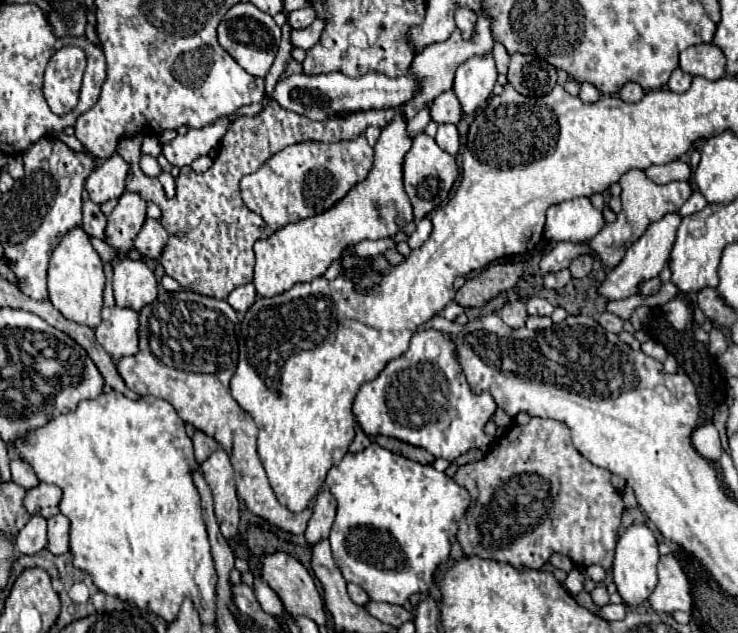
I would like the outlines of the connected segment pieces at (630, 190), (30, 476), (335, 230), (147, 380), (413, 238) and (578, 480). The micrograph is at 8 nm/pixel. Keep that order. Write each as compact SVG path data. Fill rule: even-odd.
M631 169L625 175L621 175L619 185L621 185L623 209L617 213L617 219L613 223L605 223L605 227L587 241L591 247L591 253L599 257L605 269L613 269L615 265L619 265L619 261L625 257L625 251L645 233L645 229L651 223L661 219L665 213L679 211L681 205L691 195L691 185L687 181L671 181L665 185L657 185L641 169Z
M13 457L11 459L11 475L13 475L13 481L17 485L23 485L25 489L33 489L33 487L39 485L39 479L37 479L35 471L31 469L31 465L25 463L19 457Z
M397 115L383 131L375 145L375 165L369 177L355 185L347 197L343 197L329 211L289 223L275 231L271 237L253 245L255 251L255 279L257 295L273 297L285 293L295 283L313 281L321 277L327 267L339 259L341 251L349 245L357 245L363 239L393 237L407 223L413 221L413 209L403 189L403 157L411 147L411 139L405 135L405 117Z
M187 289L175 293L161 291L153 303L139 311L139 351L133 357L123 357L117 363L117 369L131 391L171 403L185 423L215 437L231 457L237 495L251 513L273 527L303 535L311 517L311 507L295 515L279 505L257 455L257 425L253 417L237 405L229 391L229 381L237 369L237 327L237 313L227 301L197 295ZM183 369L213 369L213 373L193 373Z
M429 217L421 219L421 221L417 223L417 231L415 231L413 235L409 235L409 245L411 245L411 249L417 249L417 247L421 247L421 245L423 245L423 243L429 239L431 231L433 231L431 219L429 219Z
M531 417L531 421L527 425L511 425L489 449L489 453L469 465L461 465L457 469L457 473L453 475L453 481L461 487L465 487L471 493L471 505L467 509L467 513L463 515L463 519L459 521L459 533L457 533L457 541L463 549L463 553L467 557L475 555L481 559L493 559L493 561L503 561L509 563L511 567L515 567L517 571L521 569L541 569L541 565L545 565L549 561L549 557L553 553L561 553L567 555L575 565L601 565L605 571L611 571L613 565L613 551L615 551L615 543L617 543L617 533L619 533L619 525L621 525L621 515L625 511L621 493L611 485L611 473L607 469L601 469L597 465L593 465L591 461L587 461L571 443L571 431L565 423L555 421L555 419L541 419L541 417Z

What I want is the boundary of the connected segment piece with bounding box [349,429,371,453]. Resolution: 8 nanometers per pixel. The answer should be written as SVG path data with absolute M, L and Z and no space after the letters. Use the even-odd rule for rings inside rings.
M357 429L357 433L355 433L355 439L353 439L353 443L349 445L349 451L351 453L357 453L357 451L363 451L367 445L371 443L371 439L361 431L361 429Z

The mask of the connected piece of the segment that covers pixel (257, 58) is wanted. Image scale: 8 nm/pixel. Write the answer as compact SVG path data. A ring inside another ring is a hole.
M237 3L233 5L223 19L219 21L217 27L217 39L219 45L251 75L255 77L265 77L267 71L271 69L275 55L279 51L279 43L281 43L281 27L273 21L273 17L269 13L263 13L261 9L257 9L253 3Z

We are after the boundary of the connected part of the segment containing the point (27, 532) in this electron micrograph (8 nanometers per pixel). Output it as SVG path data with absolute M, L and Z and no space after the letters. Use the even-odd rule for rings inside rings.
M39 515L31 517L29 523L19 531L15 543L23 555L33 555L33 553L39 553L41 549L45 549L45 545L47 545L47 519L39 517Z

